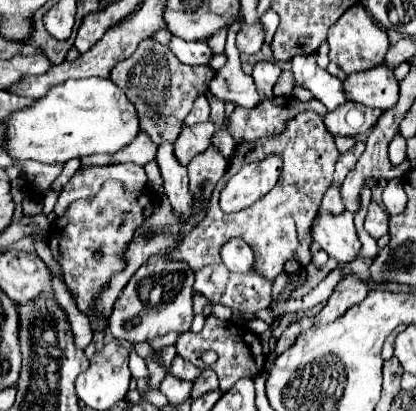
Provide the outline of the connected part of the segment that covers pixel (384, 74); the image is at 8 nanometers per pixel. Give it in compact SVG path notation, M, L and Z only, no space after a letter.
M377 66L371 68L369 72L357 72L353 76L347 76L345 92L349 92L349 100L379 108L379 110L389 110L397 104L399 98L399 82L393 74L395 68L391 66Z

